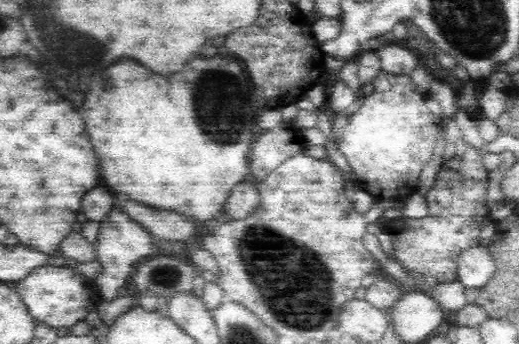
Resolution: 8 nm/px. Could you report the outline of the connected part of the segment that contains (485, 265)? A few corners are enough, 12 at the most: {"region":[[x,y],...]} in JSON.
{"region":[[489,245],[458,252],[458,277],[467,287],[486,285],[498,262]]}

